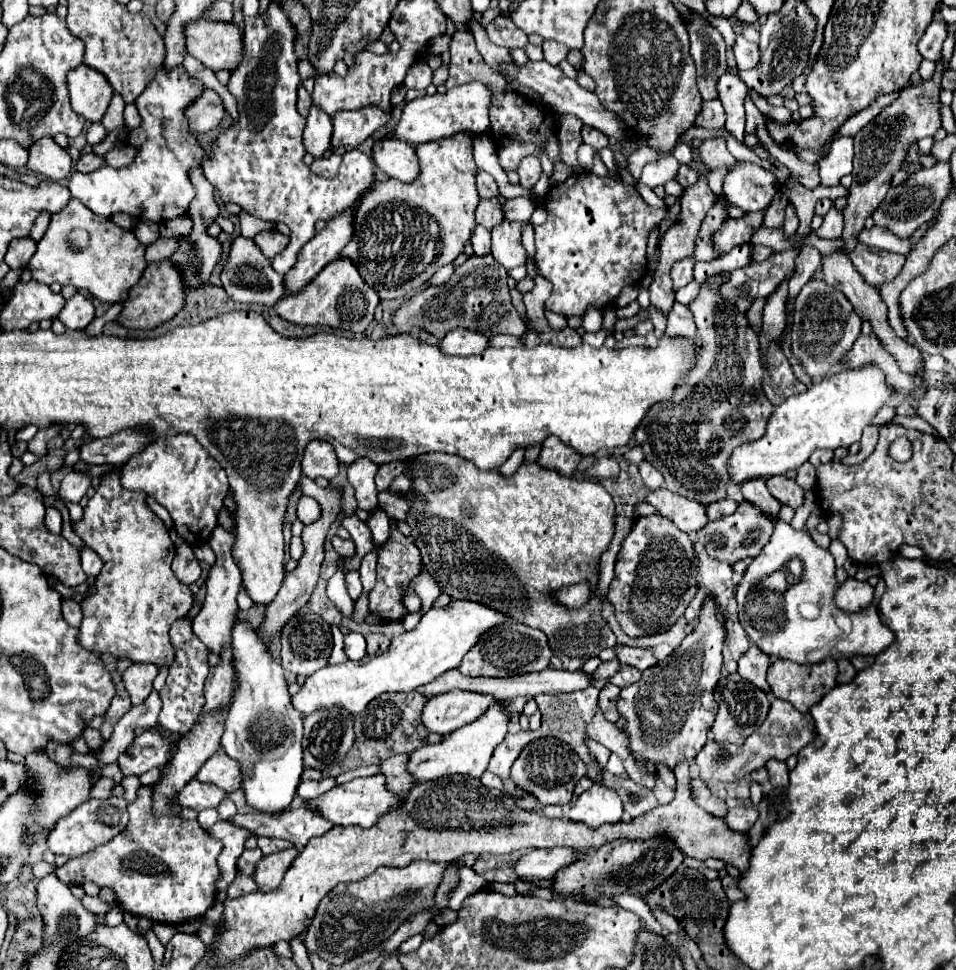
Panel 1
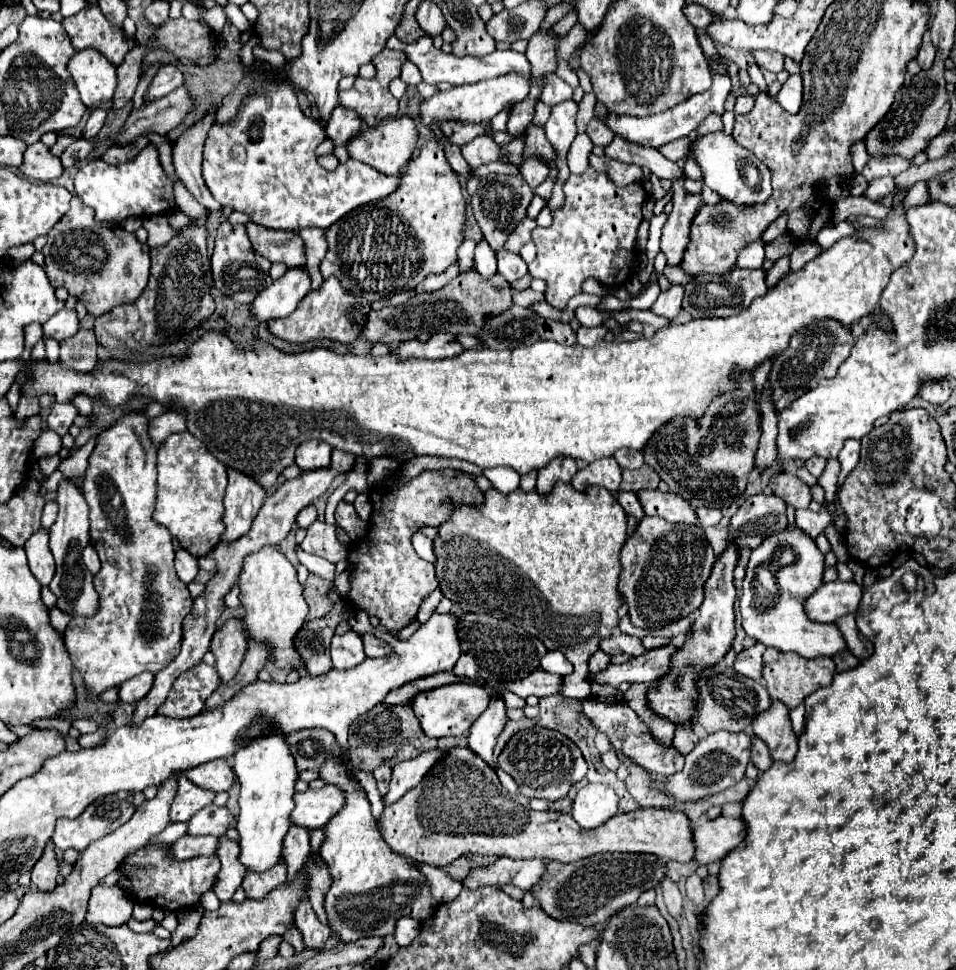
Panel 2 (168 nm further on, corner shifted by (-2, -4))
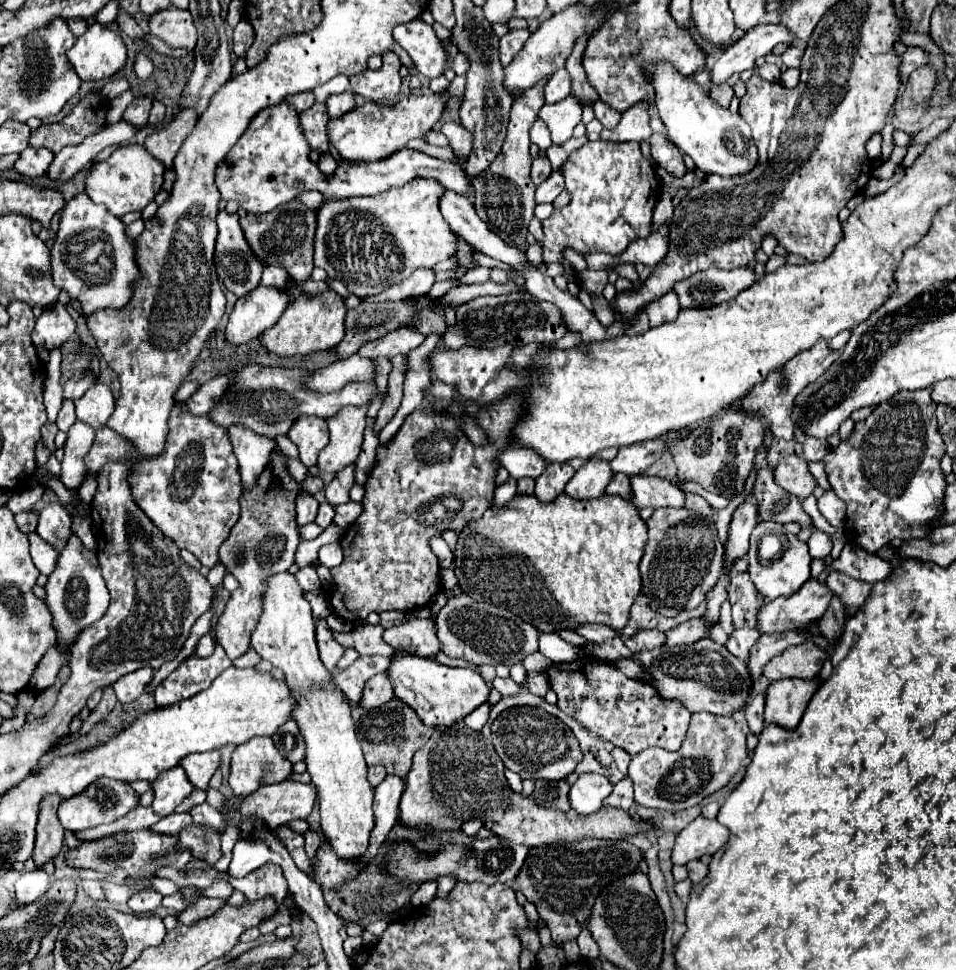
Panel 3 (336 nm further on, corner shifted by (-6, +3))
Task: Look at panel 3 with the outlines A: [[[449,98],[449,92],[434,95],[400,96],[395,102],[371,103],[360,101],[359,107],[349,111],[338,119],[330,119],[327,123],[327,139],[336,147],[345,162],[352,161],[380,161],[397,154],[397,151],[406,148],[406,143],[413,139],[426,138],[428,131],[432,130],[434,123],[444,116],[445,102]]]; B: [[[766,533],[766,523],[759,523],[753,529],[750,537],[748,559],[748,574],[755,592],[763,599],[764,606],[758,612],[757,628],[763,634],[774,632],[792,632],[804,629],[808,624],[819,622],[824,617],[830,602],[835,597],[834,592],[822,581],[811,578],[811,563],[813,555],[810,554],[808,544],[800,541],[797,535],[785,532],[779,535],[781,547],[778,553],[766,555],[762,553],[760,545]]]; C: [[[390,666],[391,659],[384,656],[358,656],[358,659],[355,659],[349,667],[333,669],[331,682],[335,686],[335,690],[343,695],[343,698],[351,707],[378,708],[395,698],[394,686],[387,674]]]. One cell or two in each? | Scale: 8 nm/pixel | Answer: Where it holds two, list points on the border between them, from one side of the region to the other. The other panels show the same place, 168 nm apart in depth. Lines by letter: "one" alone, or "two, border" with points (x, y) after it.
A: one
B: two, border (810, 578), (790, 596), (777, 597), (765, 603)
C: two, border (386, 674), (375, 674), (365, 684), (360, 705)

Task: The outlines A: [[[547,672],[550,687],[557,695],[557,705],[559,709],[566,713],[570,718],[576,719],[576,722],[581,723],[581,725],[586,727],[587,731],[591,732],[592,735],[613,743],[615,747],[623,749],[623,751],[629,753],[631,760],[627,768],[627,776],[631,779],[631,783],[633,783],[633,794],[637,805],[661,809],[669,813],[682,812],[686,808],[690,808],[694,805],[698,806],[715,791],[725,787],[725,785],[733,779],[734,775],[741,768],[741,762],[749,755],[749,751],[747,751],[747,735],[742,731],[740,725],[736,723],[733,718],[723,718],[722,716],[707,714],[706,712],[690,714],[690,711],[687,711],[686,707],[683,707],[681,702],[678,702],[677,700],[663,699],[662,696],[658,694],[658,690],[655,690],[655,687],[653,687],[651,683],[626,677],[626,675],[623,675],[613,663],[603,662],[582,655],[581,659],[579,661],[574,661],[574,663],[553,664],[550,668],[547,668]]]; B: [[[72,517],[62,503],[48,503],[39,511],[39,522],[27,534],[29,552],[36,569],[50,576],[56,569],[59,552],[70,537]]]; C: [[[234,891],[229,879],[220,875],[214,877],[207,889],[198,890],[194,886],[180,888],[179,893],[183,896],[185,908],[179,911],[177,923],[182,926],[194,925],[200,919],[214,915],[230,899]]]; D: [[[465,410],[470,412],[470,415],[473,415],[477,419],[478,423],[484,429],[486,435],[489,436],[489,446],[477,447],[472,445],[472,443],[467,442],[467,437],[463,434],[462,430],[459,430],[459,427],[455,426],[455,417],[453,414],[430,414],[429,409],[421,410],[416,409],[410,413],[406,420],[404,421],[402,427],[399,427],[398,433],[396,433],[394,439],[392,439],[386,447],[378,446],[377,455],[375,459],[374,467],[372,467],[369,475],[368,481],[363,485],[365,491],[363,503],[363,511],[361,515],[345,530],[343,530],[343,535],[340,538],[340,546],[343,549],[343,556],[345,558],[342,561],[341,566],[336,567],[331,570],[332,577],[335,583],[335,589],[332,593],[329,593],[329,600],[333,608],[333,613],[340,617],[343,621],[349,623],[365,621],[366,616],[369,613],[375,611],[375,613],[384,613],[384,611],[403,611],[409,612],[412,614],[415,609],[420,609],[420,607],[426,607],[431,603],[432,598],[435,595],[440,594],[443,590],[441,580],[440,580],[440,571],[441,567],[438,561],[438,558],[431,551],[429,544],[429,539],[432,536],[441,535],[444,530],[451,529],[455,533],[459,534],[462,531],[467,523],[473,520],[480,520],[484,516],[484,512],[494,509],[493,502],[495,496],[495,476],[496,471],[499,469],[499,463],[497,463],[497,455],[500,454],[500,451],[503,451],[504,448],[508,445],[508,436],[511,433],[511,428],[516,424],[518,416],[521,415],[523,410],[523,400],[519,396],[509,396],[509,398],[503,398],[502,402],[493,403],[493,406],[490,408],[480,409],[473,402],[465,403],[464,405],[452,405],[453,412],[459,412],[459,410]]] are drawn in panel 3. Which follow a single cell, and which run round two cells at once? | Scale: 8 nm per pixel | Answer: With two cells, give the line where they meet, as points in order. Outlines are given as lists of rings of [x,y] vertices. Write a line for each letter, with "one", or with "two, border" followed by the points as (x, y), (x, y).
A: two, border (691, 714), (684, 742), (678, 750), (671, 751), (658, 746), (650, 746), (631, 756)
B: two, border (34, 528), (46, 541), (58, 552)
C: two, border (201, 890), (204, 895), (220, 898), (224, 902)
D: one

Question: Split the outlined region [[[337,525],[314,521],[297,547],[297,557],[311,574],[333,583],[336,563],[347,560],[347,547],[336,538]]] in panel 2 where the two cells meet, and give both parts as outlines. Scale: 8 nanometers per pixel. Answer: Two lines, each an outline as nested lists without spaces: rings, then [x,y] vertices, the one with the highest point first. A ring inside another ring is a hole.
[[[314,521],[307,529],[306,538],[299,544],[300,550],[337,563],[347,560],[347,547],[336,538],[337,525]]]
[[[297,547],[296,551],[300,563],[306,566],[311,574],[317,574],[317,576],[324,578],[328,582],[334,582],[336,563],[329,562],[329,560],[320,556],[303,552],[303,550],[300,550],[300,547]]]

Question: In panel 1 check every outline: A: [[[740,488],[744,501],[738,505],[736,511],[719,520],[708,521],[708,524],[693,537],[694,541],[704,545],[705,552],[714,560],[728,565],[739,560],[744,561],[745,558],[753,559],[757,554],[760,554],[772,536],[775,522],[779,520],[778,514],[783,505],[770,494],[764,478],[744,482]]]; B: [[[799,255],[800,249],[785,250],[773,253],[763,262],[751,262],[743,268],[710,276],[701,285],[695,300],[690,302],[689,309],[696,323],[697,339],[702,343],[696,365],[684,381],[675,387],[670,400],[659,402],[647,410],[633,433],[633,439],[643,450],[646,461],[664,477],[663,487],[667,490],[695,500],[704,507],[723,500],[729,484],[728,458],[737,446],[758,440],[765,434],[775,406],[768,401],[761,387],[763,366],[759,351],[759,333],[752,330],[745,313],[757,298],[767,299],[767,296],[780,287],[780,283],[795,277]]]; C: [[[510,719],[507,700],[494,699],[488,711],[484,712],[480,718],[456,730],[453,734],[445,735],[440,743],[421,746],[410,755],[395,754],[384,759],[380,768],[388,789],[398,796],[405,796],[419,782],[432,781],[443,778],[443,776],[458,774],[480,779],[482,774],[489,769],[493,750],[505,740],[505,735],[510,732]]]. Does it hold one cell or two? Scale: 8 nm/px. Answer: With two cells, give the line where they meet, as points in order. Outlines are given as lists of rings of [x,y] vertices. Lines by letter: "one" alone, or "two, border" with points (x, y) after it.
A: two, border (744, 501), (750, 502), (774, 523)
B: two, border (729, 272), (728, 279), (720, 287), (720, 294), (739, 310), (745, 312)
C: two, border (409, 755), (407, 771), (418, 783)

